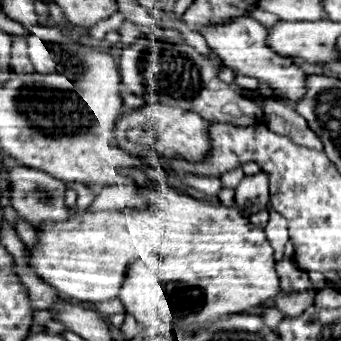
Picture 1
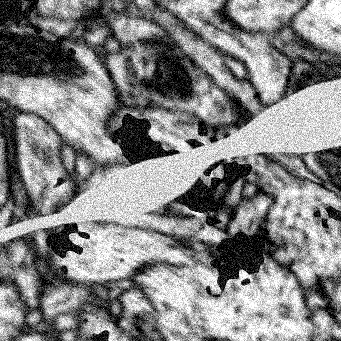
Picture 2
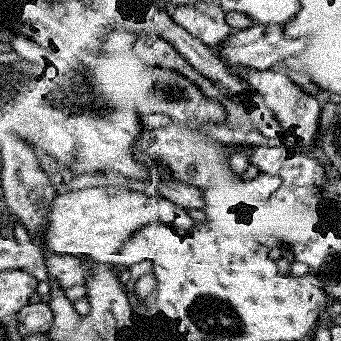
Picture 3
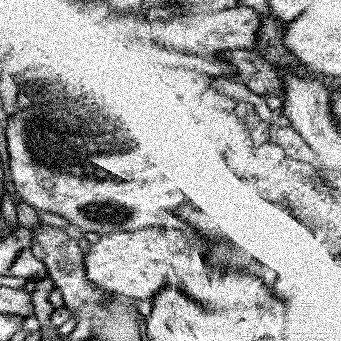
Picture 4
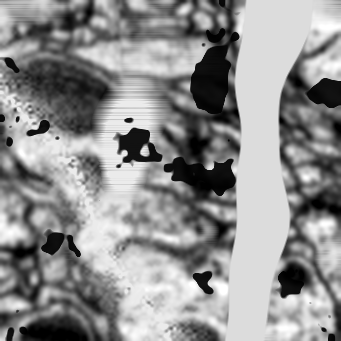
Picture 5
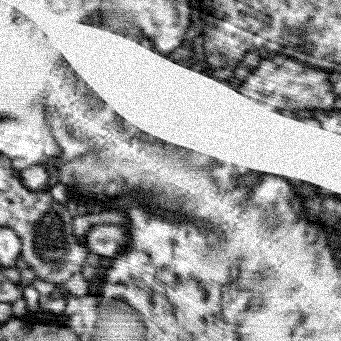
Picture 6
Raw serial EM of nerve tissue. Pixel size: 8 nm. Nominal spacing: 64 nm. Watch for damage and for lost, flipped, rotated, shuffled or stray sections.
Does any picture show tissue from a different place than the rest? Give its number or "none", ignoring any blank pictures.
6

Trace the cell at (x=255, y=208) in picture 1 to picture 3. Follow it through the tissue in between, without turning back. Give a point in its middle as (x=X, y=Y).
(x=263, y=187)

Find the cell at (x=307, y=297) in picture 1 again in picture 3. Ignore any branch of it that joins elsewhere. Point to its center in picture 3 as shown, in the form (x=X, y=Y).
(x=323, y=339)

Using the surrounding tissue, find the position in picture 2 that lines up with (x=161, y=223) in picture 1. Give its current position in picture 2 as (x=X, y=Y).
(x=193, y=275)

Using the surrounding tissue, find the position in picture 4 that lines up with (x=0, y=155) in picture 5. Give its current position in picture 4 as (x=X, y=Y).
(x=11, y=190)

